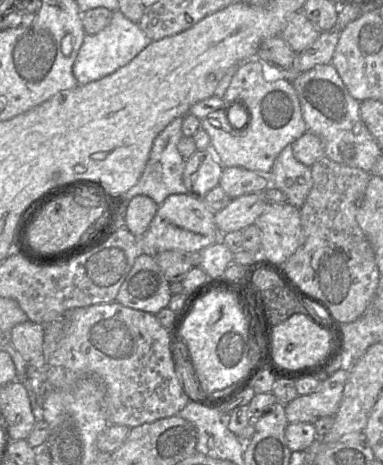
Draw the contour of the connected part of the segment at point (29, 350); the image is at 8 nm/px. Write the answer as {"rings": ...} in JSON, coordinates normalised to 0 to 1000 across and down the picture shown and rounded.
{"rings":[[[73,690],[44,697],[21,714],[21,731],[73,787],[110,791],[120,785],[112,763],[115,710],[107,697]]]}

